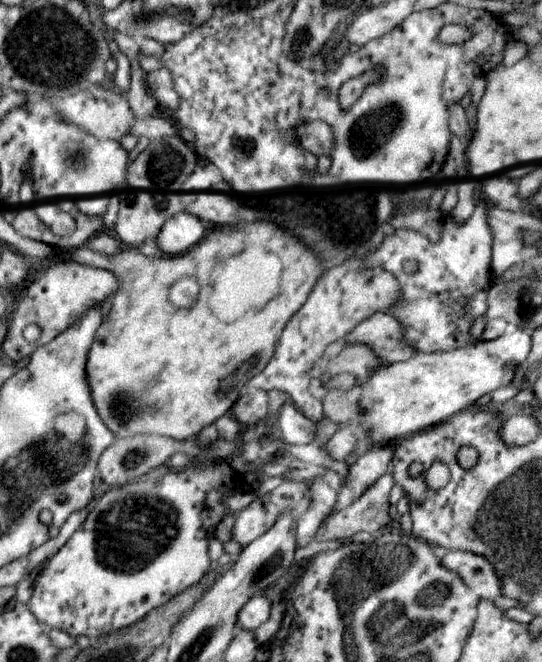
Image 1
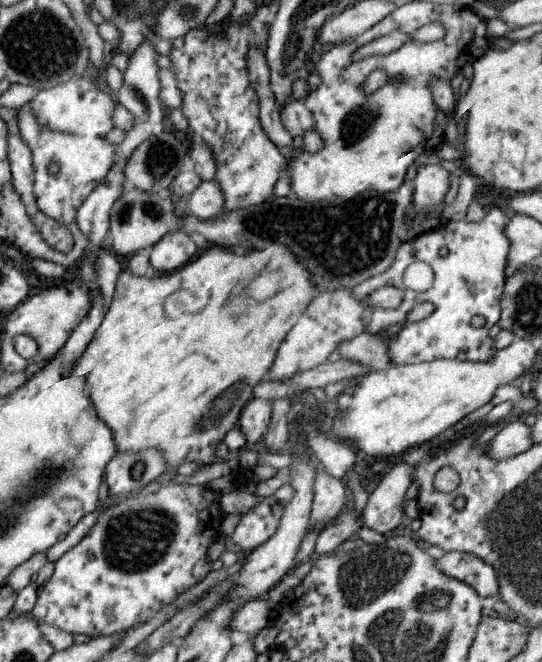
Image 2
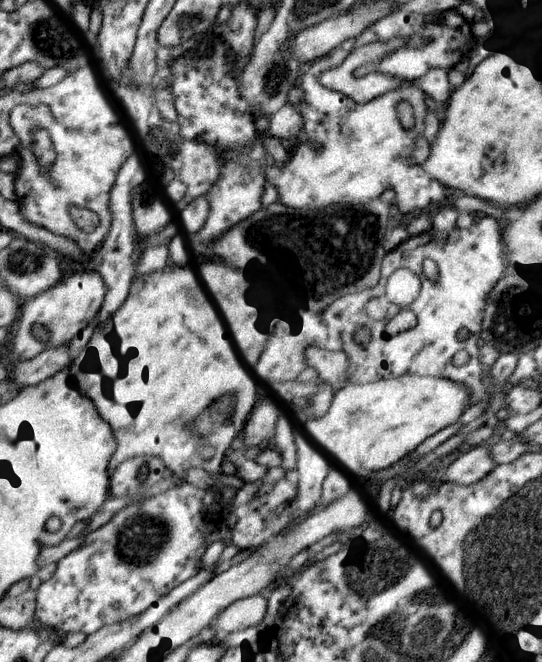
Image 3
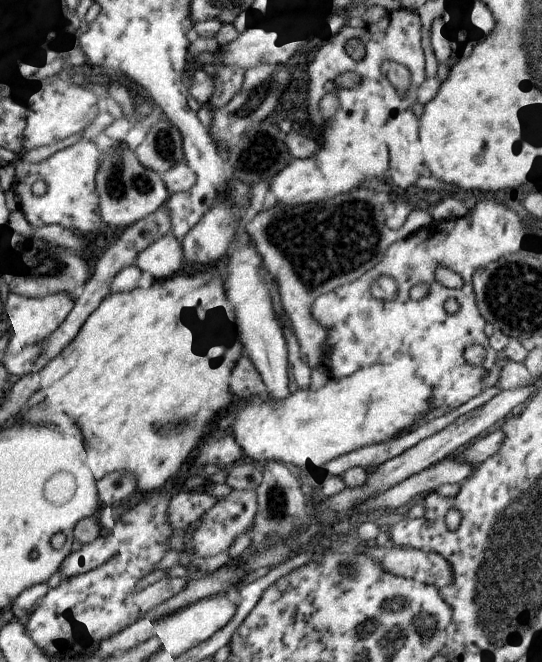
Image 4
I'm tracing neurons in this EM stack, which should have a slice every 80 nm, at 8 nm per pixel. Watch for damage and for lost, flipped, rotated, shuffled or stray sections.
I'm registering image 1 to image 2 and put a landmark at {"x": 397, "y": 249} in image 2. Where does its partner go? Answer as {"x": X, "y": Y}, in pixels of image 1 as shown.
{"x": 388, "y": 237}

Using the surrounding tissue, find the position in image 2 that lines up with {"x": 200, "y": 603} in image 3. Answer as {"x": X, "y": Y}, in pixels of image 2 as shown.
{"x": 194, "y": 608}

